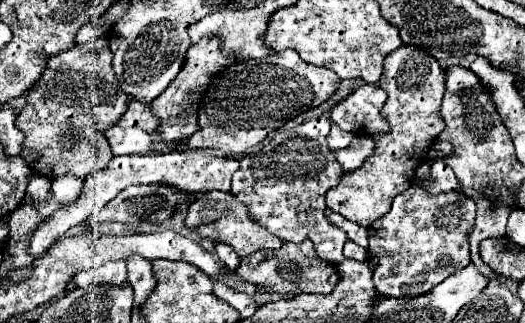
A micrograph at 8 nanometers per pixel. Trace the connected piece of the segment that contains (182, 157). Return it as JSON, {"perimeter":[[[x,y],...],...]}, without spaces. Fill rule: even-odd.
{"perimeter":[[[169,150],[165,154],[153,154],[153,156],[115,156],[107,168],[91,174],[85,180],[83,194],[73,206],[57,210],[31,236],[33,242],[29,244],[29,256],[33,256],[33,258],[45,256],[47,250],[51,248],[51,244],[55,244],[55,240],[59,240],[71,226],[81,224],[83,220],[87,220],[93,214],[99,214],[107,202],[111,202],[121,190],[125,190],[131,184],[169,184],[169,186],[175,186],[179,190],[193,192],[193,194],[203,194],[203,192],[211,192],[211,190],[229,192],[231,176],[237,168],[239,168],[239,160],[219,158],[219,156],[213,156],[209,150]]]}

